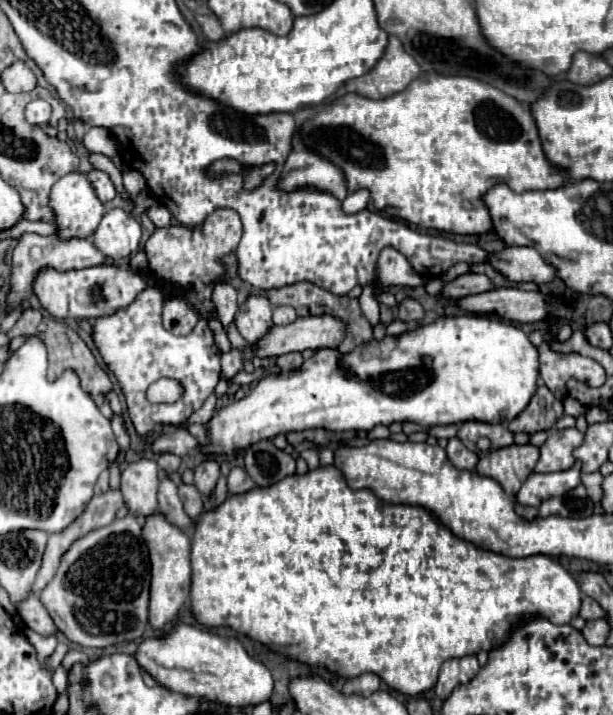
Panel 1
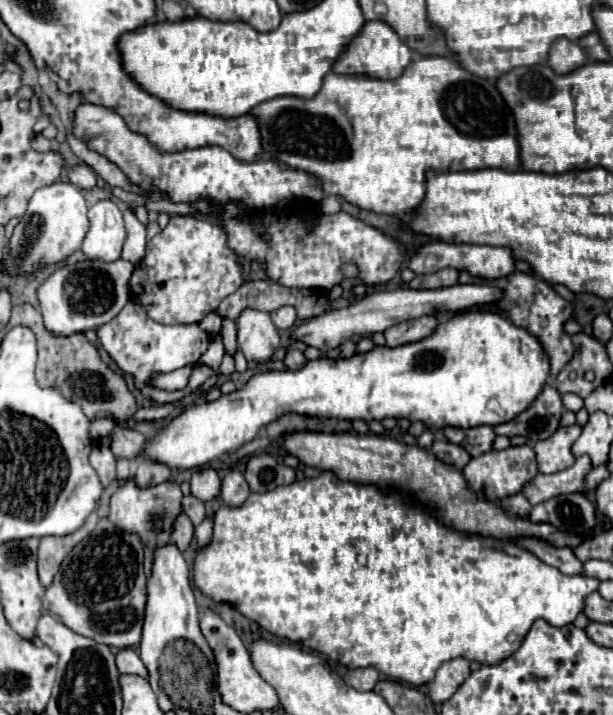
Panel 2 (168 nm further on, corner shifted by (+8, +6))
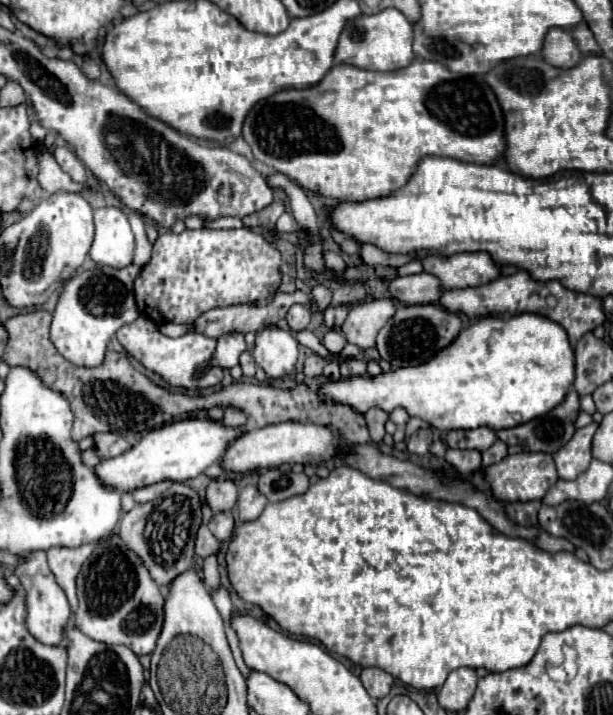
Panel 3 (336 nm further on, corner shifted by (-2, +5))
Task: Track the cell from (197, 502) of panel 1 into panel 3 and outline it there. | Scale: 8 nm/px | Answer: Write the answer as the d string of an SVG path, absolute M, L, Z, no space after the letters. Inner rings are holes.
M215 513L209 519L209 523L207 523L207 529L219 541L229 541L231 535L233 535L233 527L235 527L235 521L233 521L233 515L231 513Z

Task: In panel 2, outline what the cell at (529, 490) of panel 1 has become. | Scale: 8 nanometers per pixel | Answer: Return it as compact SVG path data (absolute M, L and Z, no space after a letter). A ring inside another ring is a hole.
M581 456L567 470L561 470L555 474L537 474L531 482L525 484L523 494L535 506L545 500L551 500L553 496L561 496L569 492L585 492L583 482L585 482L585 476L591 472L591 468L593 464L589 456Z

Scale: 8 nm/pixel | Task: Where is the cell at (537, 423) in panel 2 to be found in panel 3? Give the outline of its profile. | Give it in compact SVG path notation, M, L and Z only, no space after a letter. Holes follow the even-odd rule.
M569 389L565 399L549 413L511 427L497 431L497 437L507 445L521 445L525 451L555 453L561 449L575 433L575 419L579 413L579 395Z

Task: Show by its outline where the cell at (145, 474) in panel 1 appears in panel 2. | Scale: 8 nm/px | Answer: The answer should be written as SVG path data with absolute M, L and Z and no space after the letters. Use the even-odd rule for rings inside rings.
M129 480L127 484L119 486L117 492L111 496L109 520L113 520L113 524L117 524L117 528L121 528L123 532L133 532L135 536L139 536L141 544L149 552L155 552L157 548L171 544L173 520L177 520L177 516L183 512L181 500L183 492L175 482L163 482L141 490L135 486L133 480Z

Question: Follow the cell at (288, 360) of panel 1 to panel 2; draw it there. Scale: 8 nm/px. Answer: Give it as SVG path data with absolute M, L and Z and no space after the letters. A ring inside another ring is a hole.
M291 350L291 352L285 356L285 364L287 364L289 370L299 370L299 368L303 368L303 366L307 364L307 358L305 358L305 354L299 352L299 350Z

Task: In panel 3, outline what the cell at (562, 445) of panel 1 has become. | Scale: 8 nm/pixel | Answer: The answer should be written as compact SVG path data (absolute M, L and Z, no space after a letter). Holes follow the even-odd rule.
M597 423L577 429L567 445L563 445L555 455L557 473L561 479L575 479L591 463L591 439L597 431Z

